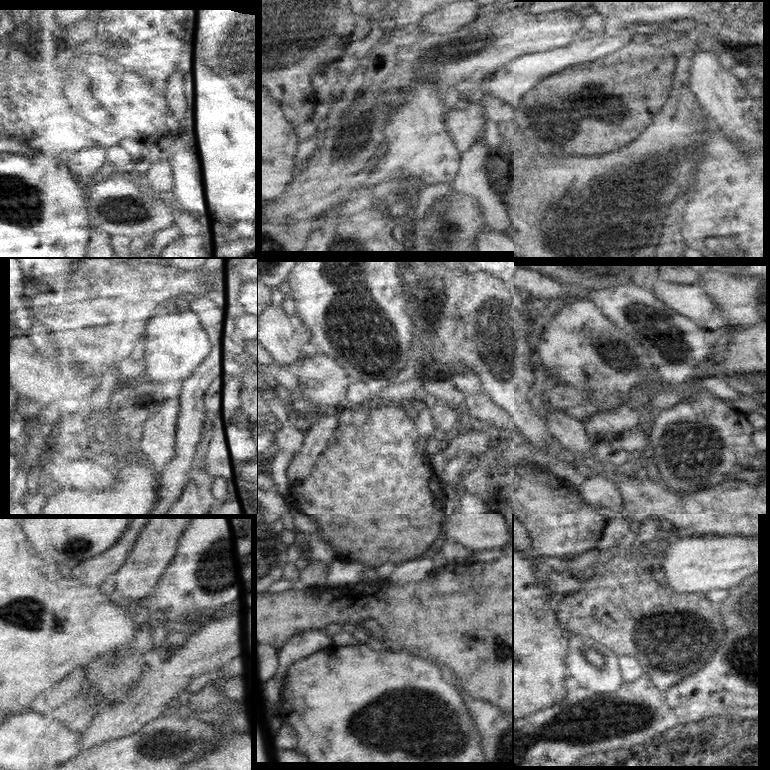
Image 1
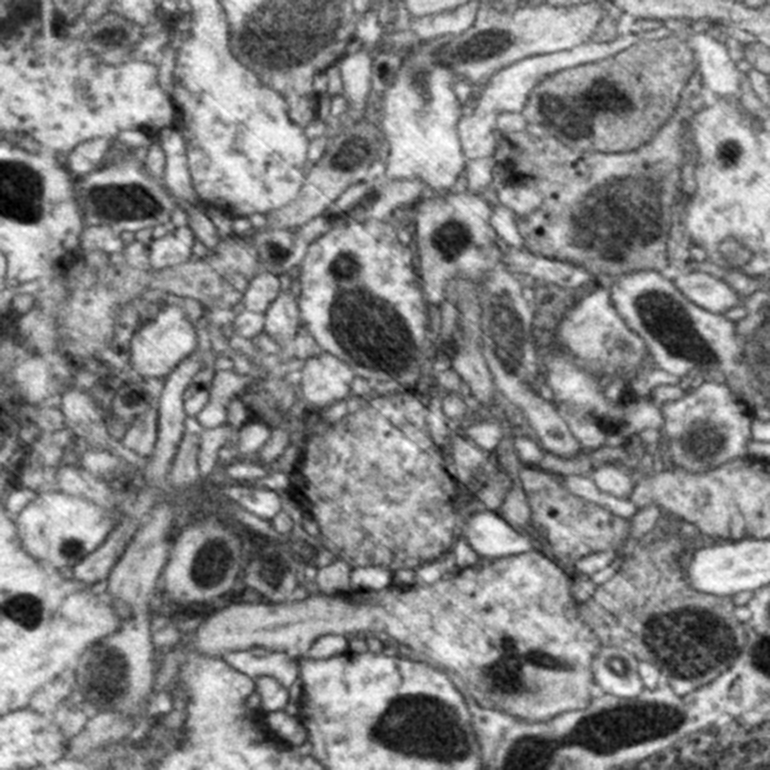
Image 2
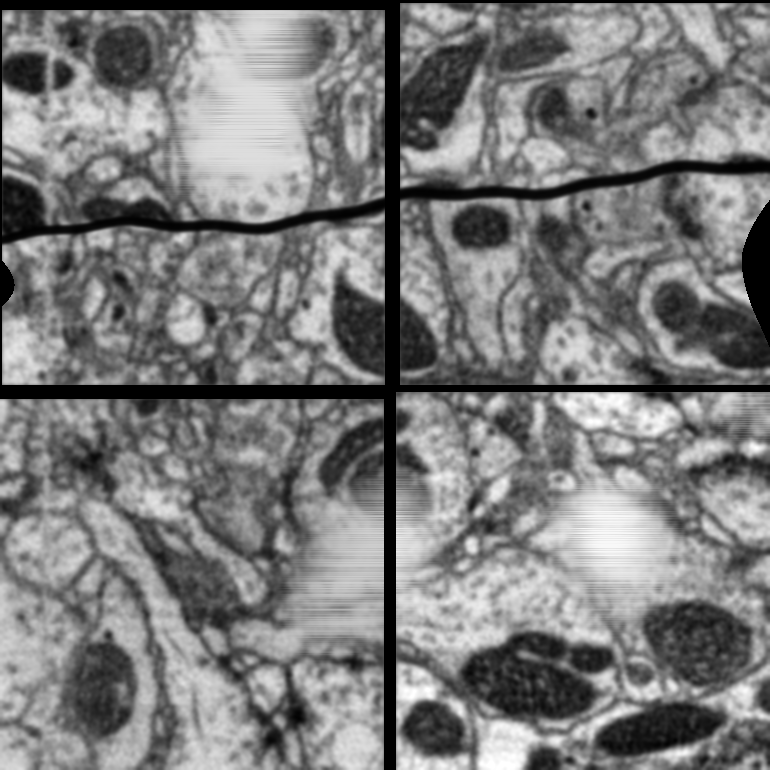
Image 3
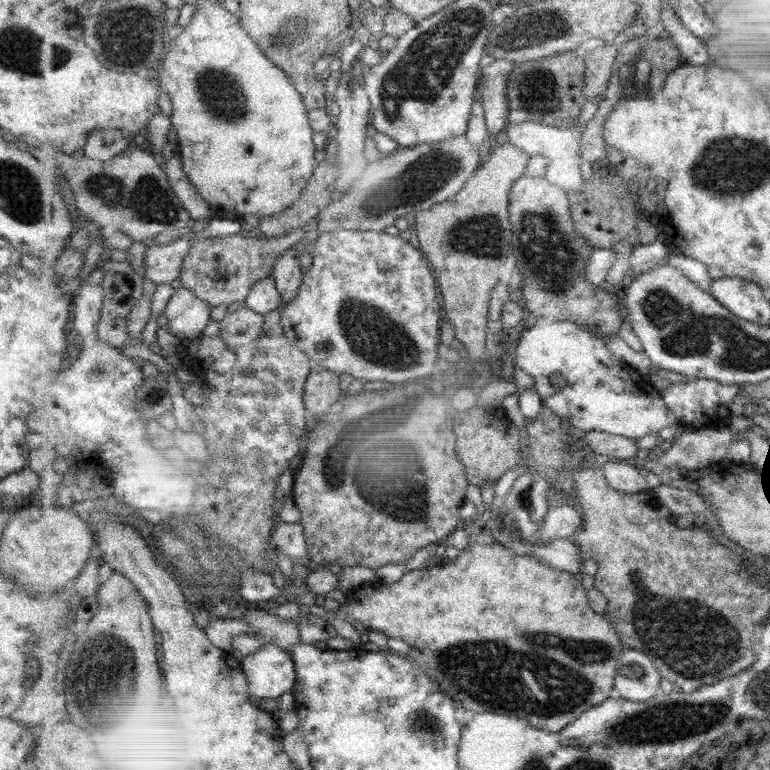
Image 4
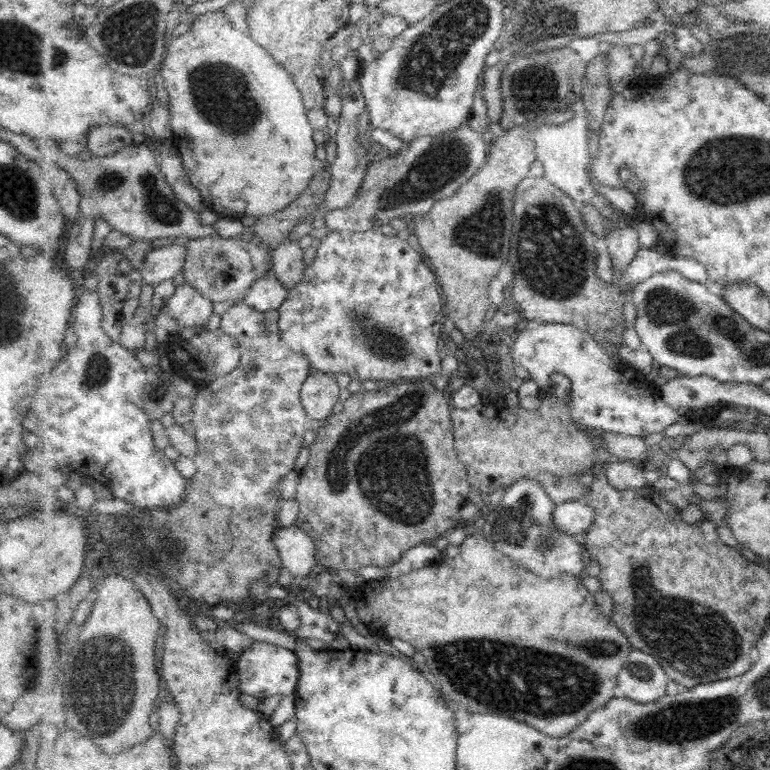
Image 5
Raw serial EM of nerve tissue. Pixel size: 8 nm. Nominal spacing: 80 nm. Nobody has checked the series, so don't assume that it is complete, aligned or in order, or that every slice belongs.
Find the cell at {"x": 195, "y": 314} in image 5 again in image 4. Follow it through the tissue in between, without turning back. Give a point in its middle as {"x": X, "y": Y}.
{"x": 188, "y": 316}

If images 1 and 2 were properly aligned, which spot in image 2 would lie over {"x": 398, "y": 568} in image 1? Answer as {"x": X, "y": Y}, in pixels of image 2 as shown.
{"x": 409, "y": 575}

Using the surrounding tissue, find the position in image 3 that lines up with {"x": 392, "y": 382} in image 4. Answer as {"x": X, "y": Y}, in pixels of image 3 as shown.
{"x": 406, "y": 378}

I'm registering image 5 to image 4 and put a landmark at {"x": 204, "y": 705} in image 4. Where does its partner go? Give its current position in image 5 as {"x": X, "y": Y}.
{"x": 204, "y": 705}

